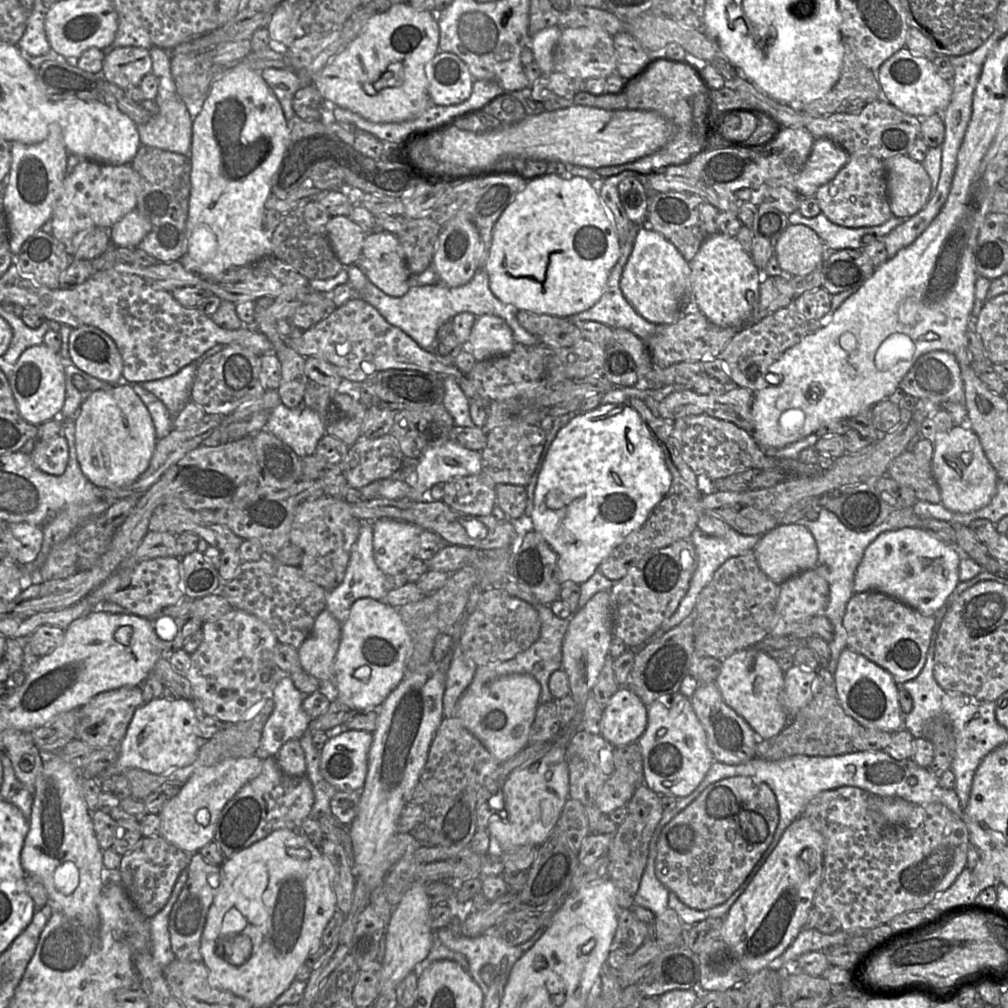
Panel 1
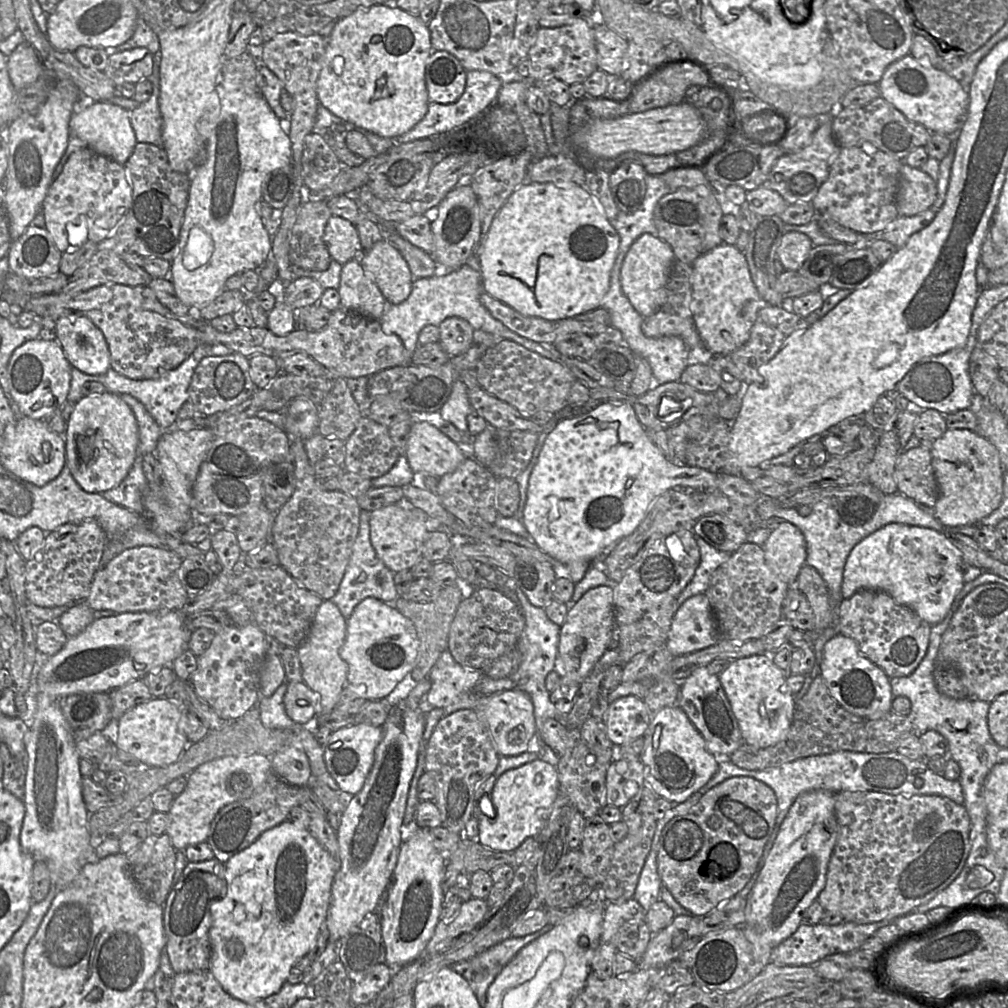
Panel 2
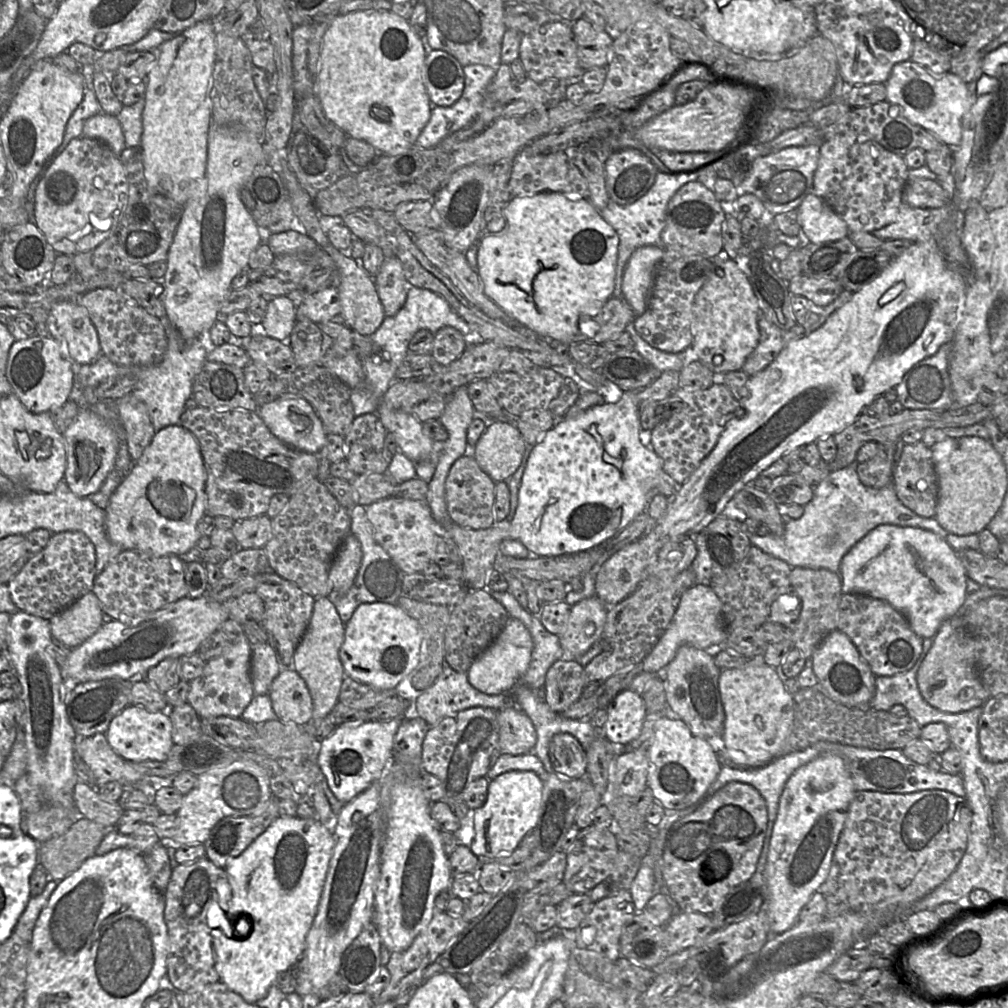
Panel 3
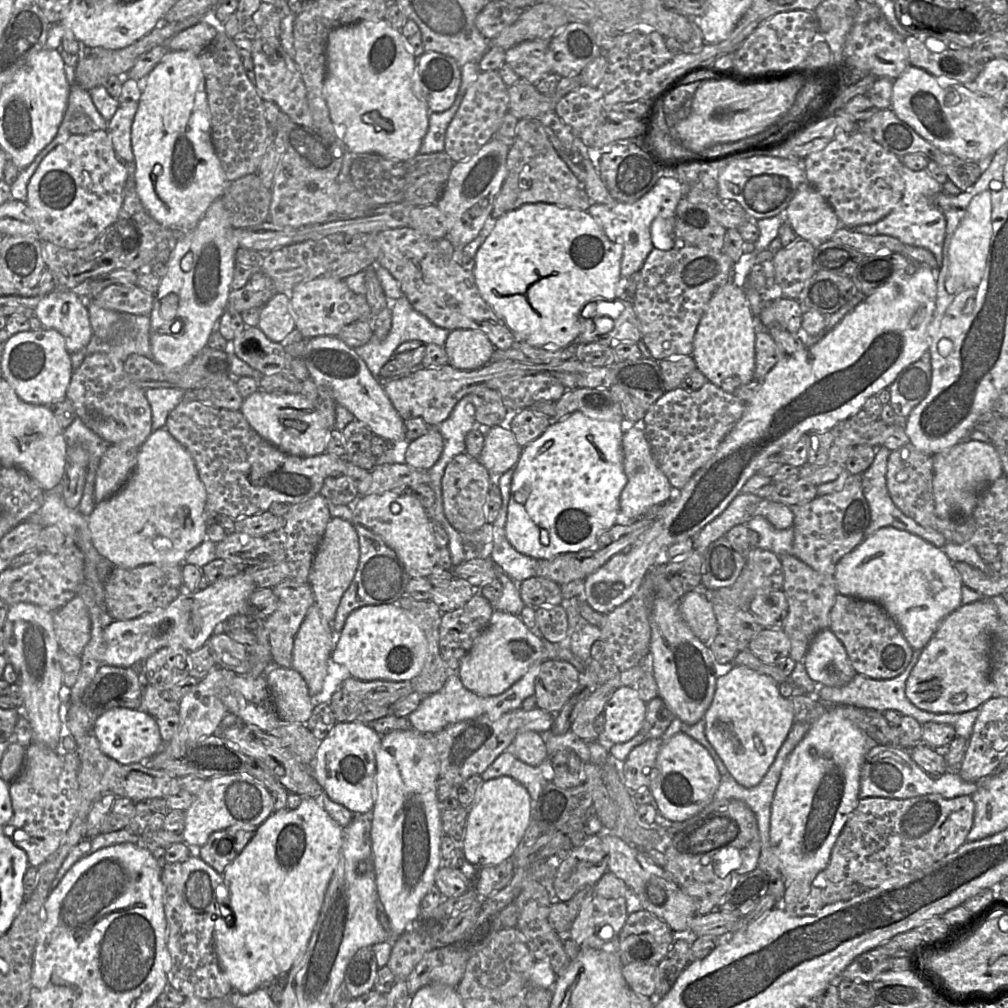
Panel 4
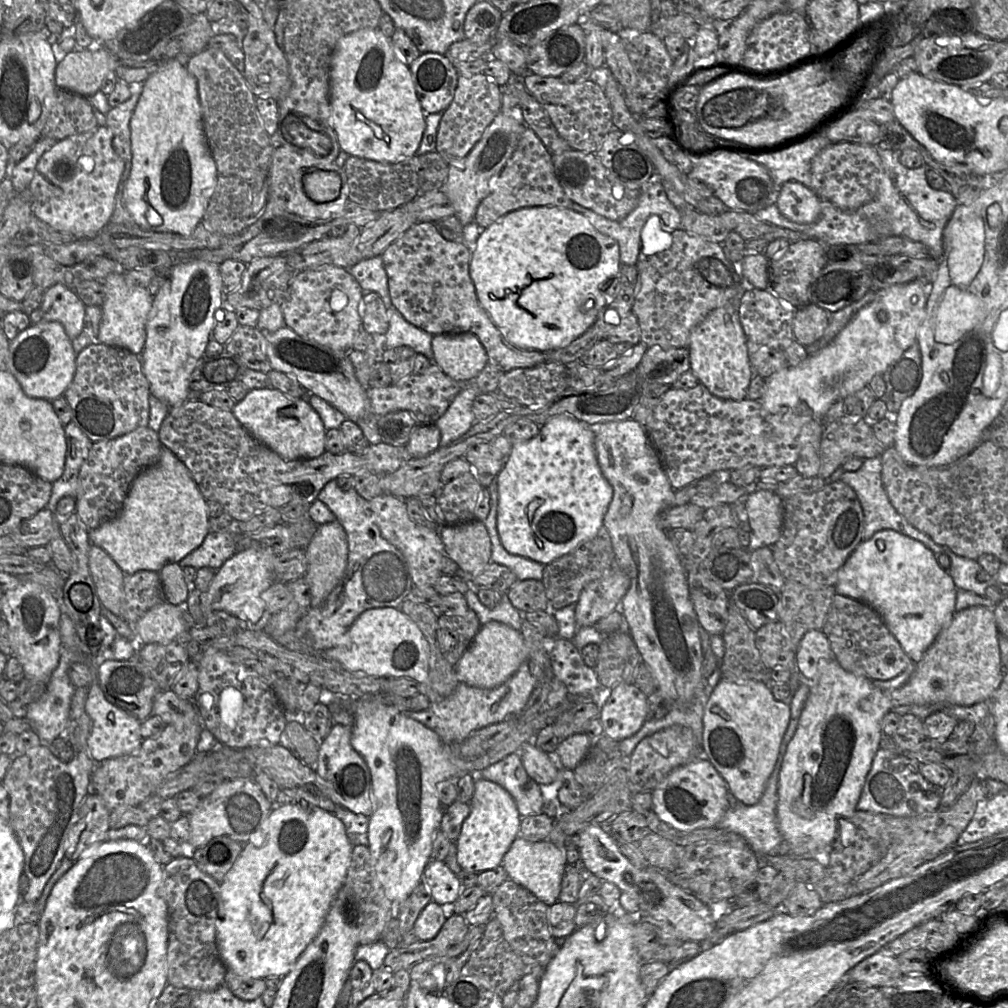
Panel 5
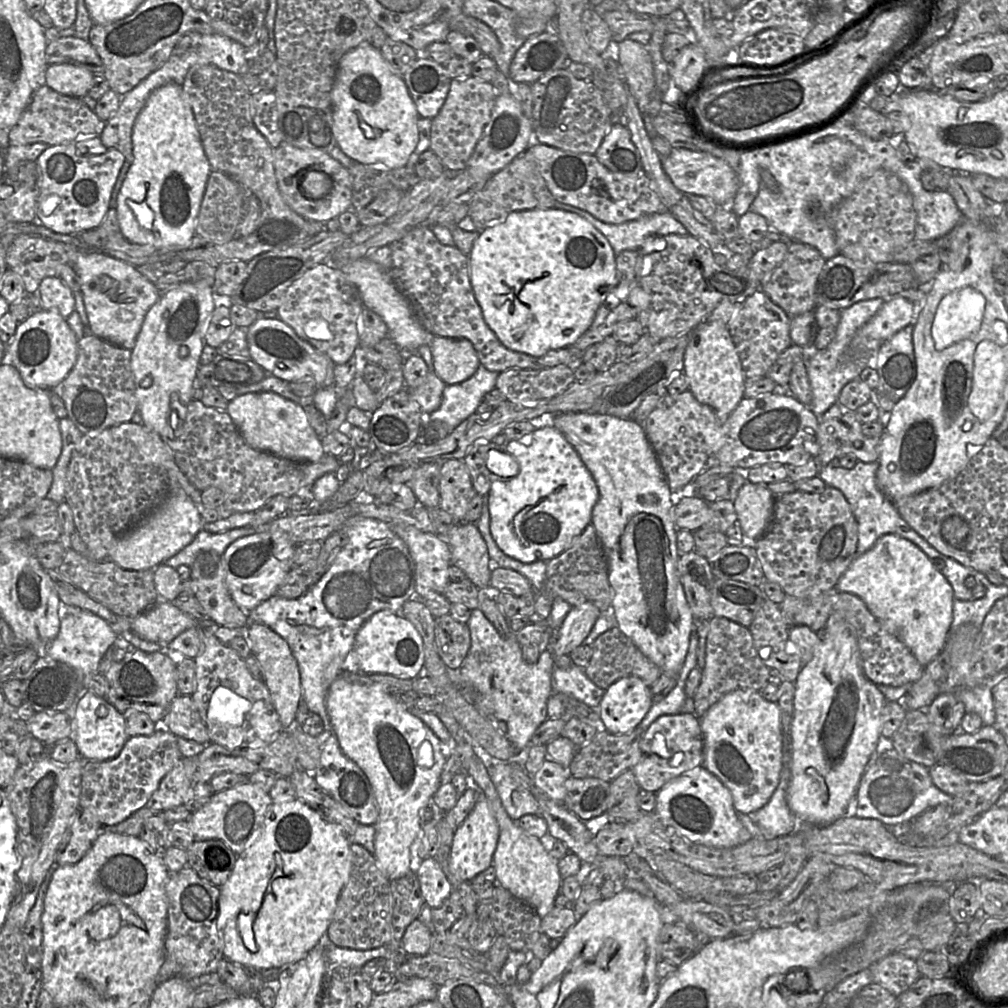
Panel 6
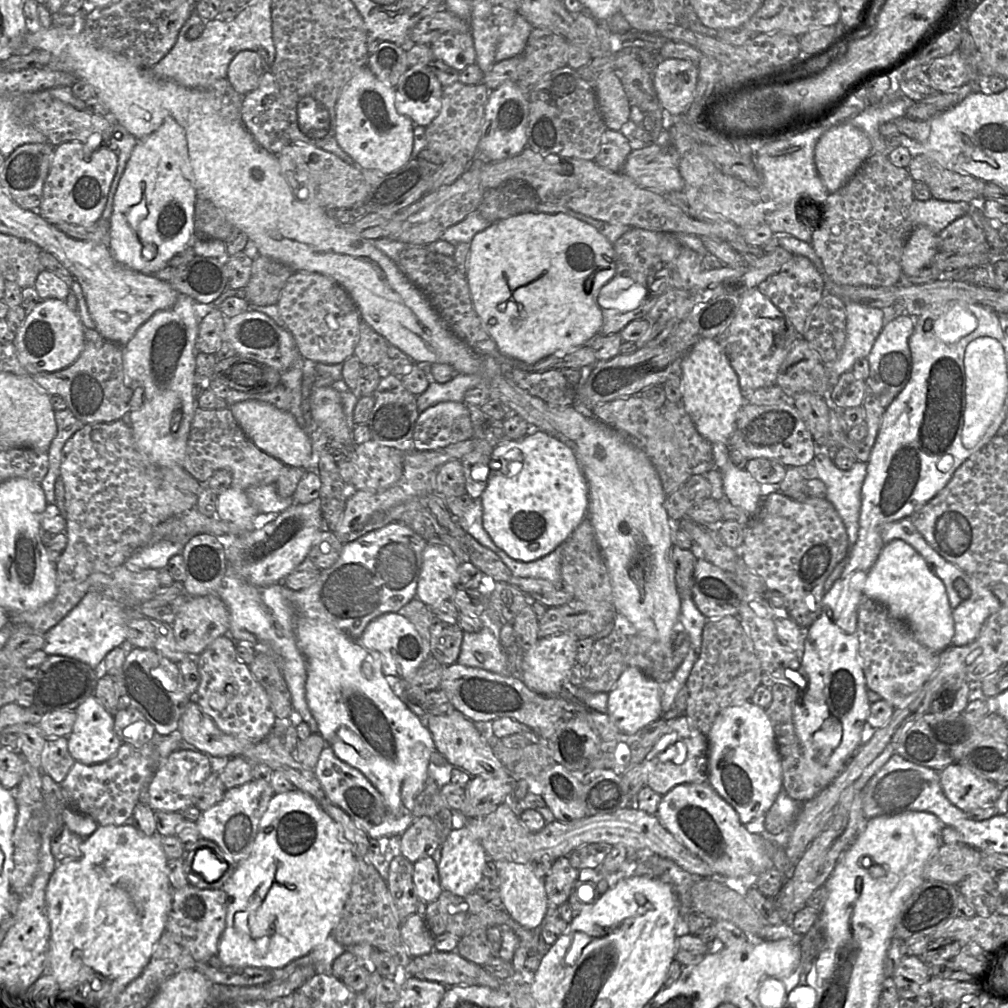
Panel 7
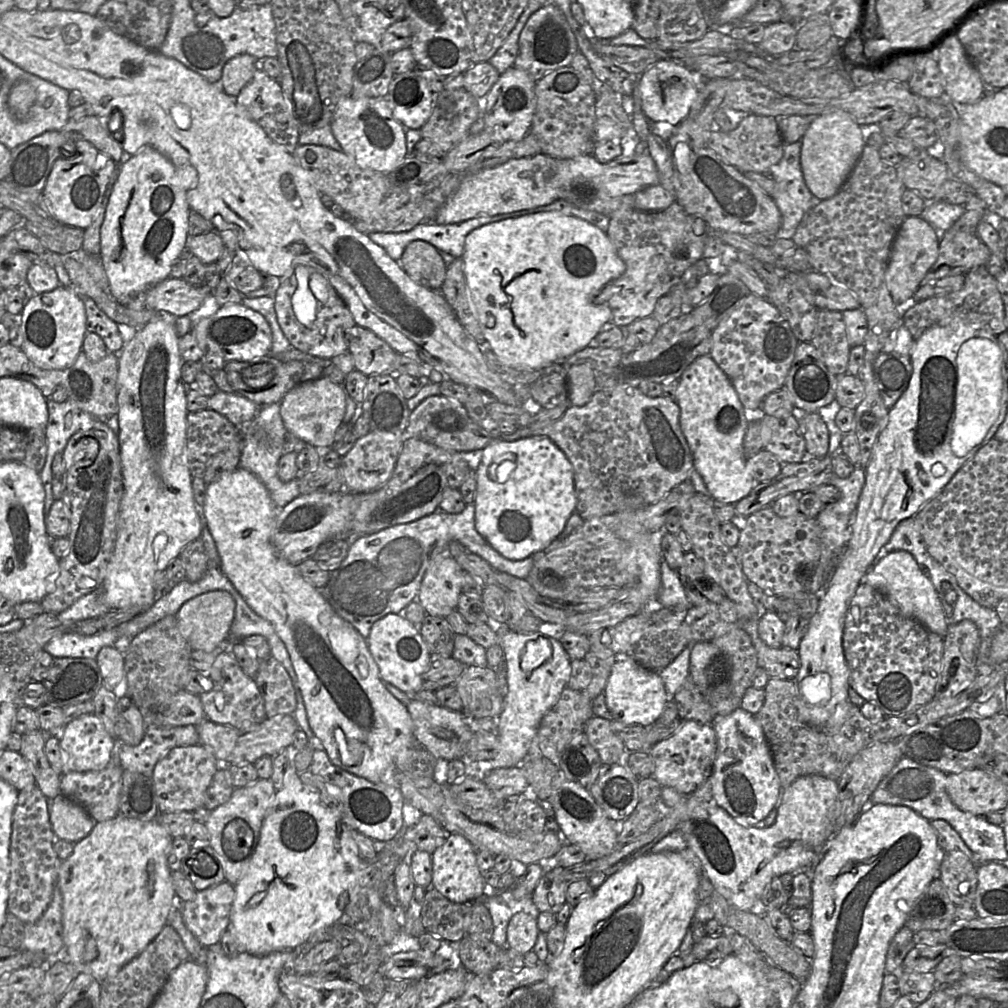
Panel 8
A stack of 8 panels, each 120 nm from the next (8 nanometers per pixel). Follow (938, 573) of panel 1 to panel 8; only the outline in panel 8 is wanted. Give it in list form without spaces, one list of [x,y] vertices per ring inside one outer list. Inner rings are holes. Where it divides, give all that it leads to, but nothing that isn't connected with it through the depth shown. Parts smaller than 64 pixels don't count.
[[[904,550],[883,552],[866,573],[863,582],[884,592],[903,615],[918,621],[931,632],[945,637],[949,619],[938,592],[912,554]]]

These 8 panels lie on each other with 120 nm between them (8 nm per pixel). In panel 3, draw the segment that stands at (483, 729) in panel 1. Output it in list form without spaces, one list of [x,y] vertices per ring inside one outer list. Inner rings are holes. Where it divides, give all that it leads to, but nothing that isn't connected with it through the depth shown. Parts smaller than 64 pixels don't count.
[[[516,706],[497,711],[501,753],[522,755],[533,752],[537,733],[529,716]]]

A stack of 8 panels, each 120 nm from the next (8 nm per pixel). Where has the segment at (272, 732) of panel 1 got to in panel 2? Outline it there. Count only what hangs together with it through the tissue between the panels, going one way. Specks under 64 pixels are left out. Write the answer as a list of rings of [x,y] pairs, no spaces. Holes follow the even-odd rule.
[[[287,681],[282,683],[275,692],[268,697],[261,697],[257,704],[263,725],[270,729],[289,729],[294,731],[298,726],[286,713],[284,695]]]

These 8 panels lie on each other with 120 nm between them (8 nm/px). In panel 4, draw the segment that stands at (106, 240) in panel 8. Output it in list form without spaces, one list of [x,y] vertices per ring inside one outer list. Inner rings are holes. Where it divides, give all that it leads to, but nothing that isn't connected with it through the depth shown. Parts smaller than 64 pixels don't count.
[[[169,50],[146,76],[131,127],[131,145],[136,189],[147,212],[159,224],[181,233],[194,229],[212,202],[221,198],[230,183],[212,143],[211,114],[198,55],[190,51]]]

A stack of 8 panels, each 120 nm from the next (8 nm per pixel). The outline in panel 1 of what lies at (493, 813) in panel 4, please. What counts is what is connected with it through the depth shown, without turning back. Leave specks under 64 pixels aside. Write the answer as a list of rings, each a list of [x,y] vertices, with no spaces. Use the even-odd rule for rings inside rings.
[[[567,746],[552,749],[529,766],[514,770],[502,786],[504,809],[497,820],[488,824],[486,831],[494,837],[502,852],[524,845],[539,846],[557,825],[569,798],[569,771],[565,759]]]

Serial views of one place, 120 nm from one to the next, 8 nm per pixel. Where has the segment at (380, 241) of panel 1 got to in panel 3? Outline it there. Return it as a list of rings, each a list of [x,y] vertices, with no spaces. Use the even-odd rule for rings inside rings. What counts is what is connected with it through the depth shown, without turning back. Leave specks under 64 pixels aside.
[[[385,258],[373,279],[385,316],[394,316],[405,304],[409,288],[400,260]]]

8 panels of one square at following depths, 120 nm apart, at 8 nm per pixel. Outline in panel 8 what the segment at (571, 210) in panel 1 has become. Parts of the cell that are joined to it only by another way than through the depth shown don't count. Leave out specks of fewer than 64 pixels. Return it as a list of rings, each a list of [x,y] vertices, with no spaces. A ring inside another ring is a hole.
[[[560,211],[526,214],[476,228],[466,237],[462,259],[466,285],[482,331],[483,342],[504,364],[518,369],[540,369],[554,362],[565,361],[576,351],[593,343],[601,327],[612,319],[610,307],[606,303],[596,304],[594,299],[610,281],[621,277],[626,270],[624,261],[617,254],[606,232],[583,219]]]

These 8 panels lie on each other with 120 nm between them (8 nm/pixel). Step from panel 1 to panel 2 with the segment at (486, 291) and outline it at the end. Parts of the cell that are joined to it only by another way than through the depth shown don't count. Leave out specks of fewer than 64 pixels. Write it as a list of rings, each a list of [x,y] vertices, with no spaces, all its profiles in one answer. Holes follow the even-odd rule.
[[[463,265],[452,271],[440,271],[429,278],[414,279],[409,297],[400,304],[388,304],[380,318],[380,325],[385,334],[397,335],[405,349],[412,354],[418,347],[418,335],[427,325],[438,326],[449,317],[459,317],[466,320],[474,330],[481,330],[496,337],[496,339],[512,340],[526,349],[536,352],[548,359],[562,359],[560,352],[551,343],[535,342],[511,331],[500,321],[495,319],[481,303],[483,293],[481,272]]]

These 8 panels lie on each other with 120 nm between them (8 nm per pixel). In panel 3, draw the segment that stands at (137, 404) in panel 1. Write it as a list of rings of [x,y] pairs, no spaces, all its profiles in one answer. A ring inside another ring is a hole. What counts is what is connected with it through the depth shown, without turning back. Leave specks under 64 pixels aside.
[[[89,407],[80,408],[75,420],[63,433],[65,439],[66,468],[64,481],[79,497],[97,492],[115,468],[119,442],[114,429]]]

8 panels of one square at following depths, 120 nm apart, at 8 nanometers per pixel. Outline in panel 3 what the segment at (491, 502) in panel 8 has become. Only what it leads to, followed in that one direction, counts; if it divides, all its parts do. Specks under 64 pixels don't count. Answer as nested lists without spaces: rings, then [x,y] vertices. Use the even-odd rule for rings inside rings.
[[[624,391],[621,398],[615,403],[601,402],[585,412],[570,418],[558,419],[533,446],[527,459],[526,467],[518,492],[518,505],[511,521],[509,539],[521,542],[533,556],[561,556],[573,554],[603,545],[614,538],[621,530],[628,526],[638,515],[645,512],[653,495],[664,494],[673,497],[678,484],[664,471],[659,456],[650,446],[641,442],[641,425],[637,402],[637,391]]]

